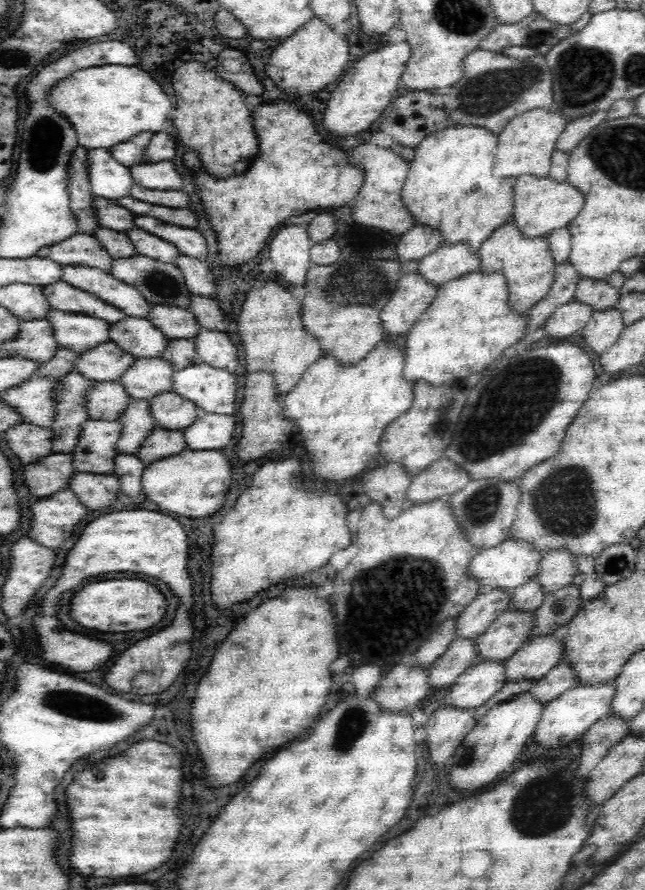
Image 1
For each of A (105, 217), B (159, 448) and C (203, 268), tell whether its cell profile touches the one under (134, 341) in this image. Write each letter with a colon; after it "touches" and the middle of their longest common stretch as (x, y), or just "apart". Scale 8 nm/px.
A: apart
B: apart
C: apart

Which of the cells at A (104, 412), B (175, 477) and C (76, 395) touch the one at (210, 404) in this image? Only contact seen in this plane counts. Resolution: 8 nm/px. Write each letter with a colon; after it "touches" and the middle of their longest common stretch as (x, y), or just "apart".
A: apart
B: apart
C: apart

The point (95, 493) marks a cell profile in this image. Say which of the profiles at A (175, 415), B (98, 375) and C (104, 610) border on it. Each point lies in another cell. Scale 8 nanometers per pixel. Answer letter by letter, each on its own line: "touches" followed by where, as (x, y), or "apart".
A: apart
B: apart
C: apart

